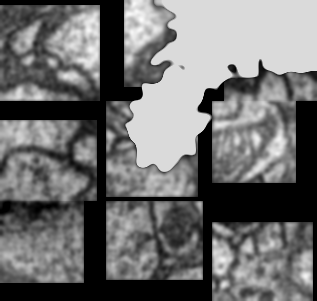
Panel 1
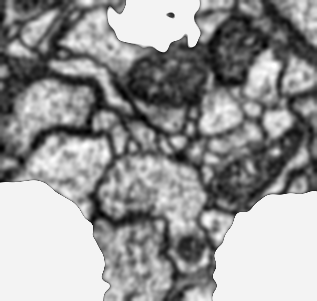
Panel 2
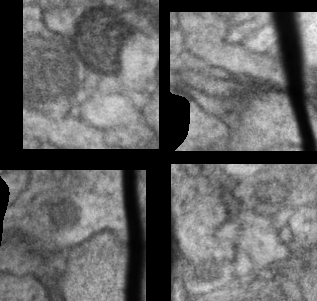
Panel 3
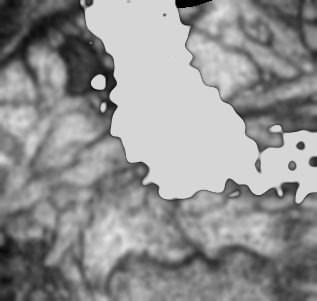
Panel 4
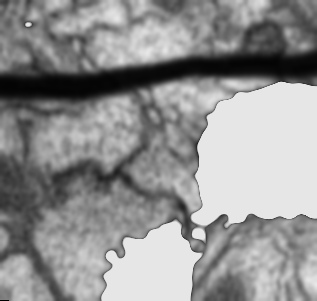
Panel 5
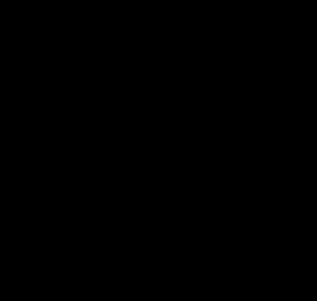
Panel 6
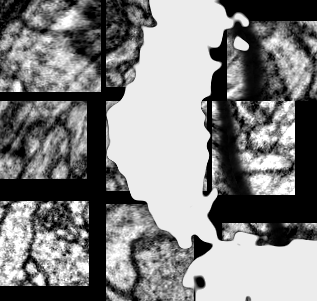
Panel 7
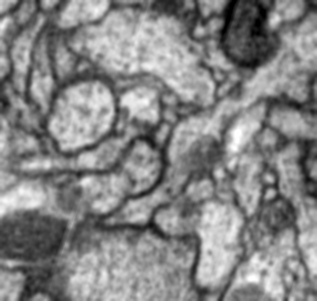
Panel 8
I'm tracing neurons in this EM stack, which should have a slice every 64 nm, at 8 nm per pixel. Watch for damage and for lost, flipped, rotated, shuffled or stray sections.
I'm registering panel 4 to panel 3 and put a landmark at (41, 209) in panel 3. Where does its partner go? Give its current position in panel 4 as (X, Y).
(311, 227)

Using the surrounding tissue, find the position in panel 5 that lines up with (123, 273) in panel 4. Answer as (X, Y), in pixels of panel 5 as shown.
(174, 211)

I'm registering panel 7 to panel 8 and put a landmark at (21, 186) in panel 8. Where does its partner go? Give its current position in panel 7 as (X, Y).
(263, 181)

